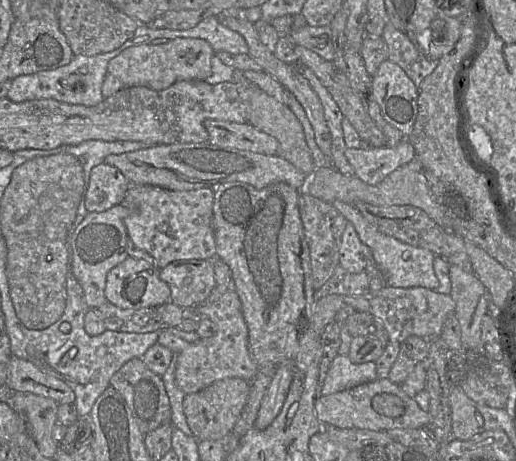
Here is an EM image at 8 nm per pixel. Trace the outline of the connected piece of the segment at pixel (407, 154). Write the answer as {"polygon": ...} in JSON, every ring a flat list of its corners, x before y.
{"polygon":[[409,140,397,146,347,148,345,156,354,169,354,175,369,185,379,184,398,167,415,158,415,149]]}

